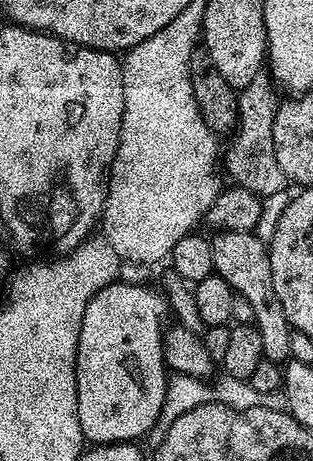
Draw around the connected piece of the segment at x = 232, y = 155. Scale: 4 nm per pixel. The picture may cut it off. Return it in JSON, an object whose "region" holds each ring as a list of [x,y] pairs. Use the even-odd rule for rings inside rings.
{"region":[[[268,70],[259,71],[256,76],[249,81],[249,85],[240,88],[238,92],[238,117],[236,123],[234,141],[231,145],[229,153],[225,157],[225,165],[228,173],[231,175],[231,181],[239,187],[247,188],[250,192],[258,195],[260,198],[267,197],[272,193],[278,193],[283,189],[287,189],[289,180],[281,165],[277,163],[275,150],[273,149],[273,123],[276,117],[276,109],[279,104],[279,97],[276,97],[277,92],[274,79],[271,77]]]}

